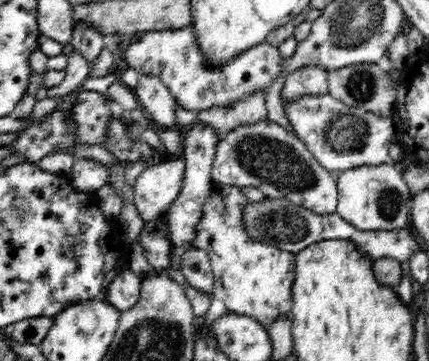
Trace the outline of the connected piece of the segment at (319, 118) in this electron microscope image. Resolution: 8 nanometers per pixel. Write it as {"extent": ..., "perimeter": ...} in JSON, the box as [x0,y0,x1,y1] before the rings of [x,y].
{"extent":[283,95,396,173],"perimeter":[[[303,95],[291,103],[283,105],[287,118],[294,128],[294,135],[306,146],[315,159],[331,173],[341,173],[359,167],[359,165],[383,165],[392,163],[389,148],[395,140],[396,124],[393,118],[383,117],[357,107],[349,107],[342,101],[325,95]]]}

